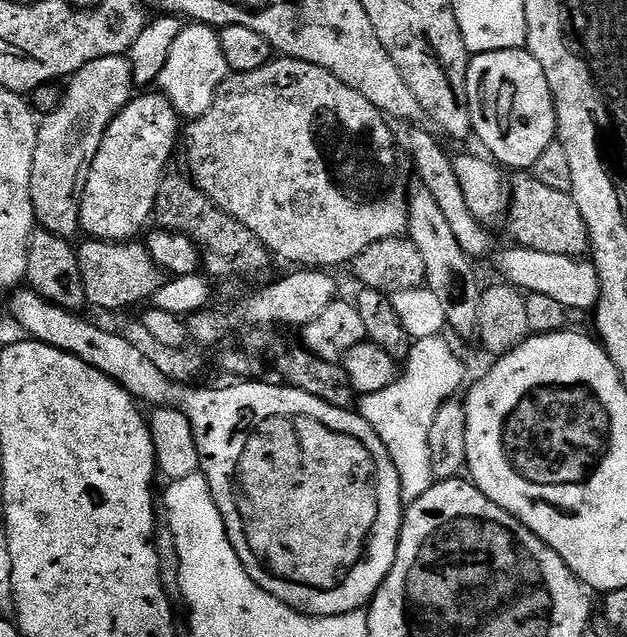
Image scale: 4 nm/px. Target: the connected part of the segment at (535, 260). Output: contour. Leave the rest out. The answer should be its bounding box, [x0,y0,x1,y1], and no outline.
[495,245,599,312]

